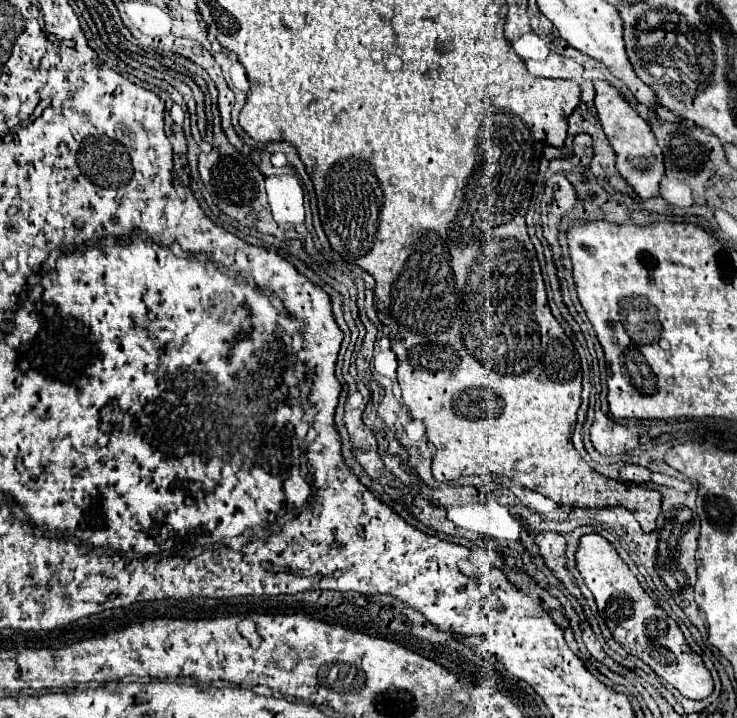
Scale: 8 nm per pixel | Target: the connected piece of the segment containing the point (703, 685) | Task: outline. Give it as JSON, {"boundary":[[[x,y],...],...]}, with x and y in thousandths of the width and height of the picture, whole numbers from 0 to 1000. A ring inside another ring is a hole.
{"boundary":[[[788,748],[783,765],[783,792],[807,829],[813,857],[821,862],[826,879],[856,912],[872,918],[894,943],[921,960],[921,965],[932,974],[959,974],[967,965],[967,943],[954,918],[932,898],[921,870],[913,862],[900,859],[900,848],[870,820],[864,804],[821,748]]]}

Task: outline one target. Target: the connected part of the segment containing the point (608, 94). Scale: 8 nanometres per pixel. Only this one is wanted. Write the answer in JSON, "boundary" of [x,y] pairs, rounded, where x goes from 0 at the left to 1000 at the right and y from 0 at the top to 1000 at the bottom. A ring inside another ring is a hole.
{"boundary":[[[807,110],[807,146],[810,146],[810,157],[813,157],[813,169],[815,177],[826,194],[826,199],[832,202],[834,213],[837,213],[837,238],[840,244],[845,244],[851,249],[851,255],[862,263],[862,269],[872,277],[878,274],[889,274],[894,272],[894,252],[902,241],[902,230],[900,230],[900,216],[897,208],[883,185],[881,171],[867,163],[867,157],[853,146],[853,141],[824,113],[818,110]]]}

